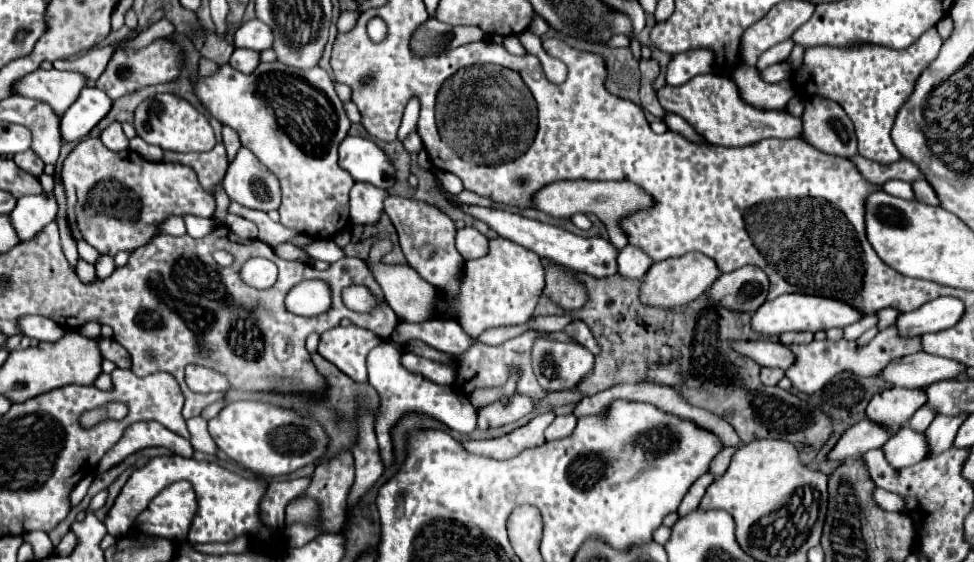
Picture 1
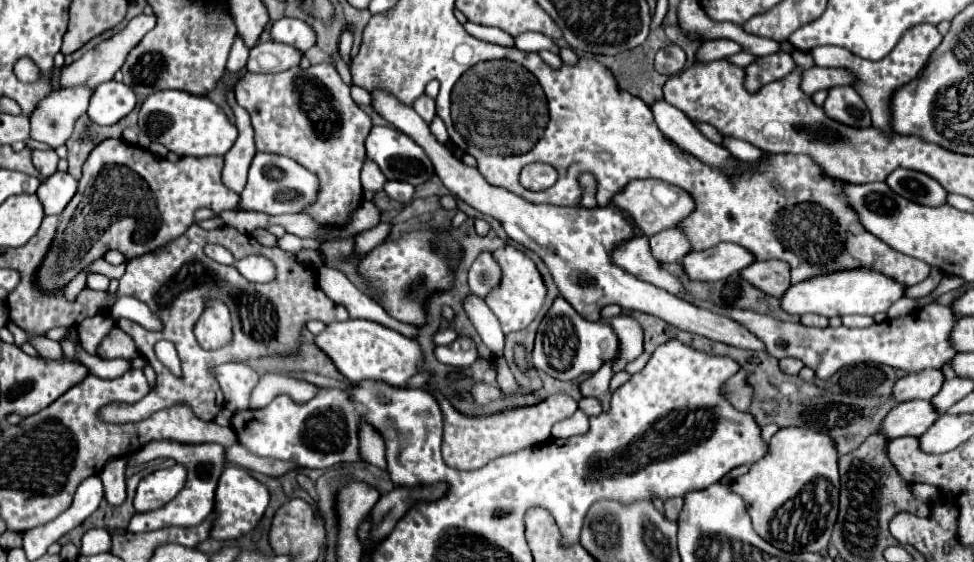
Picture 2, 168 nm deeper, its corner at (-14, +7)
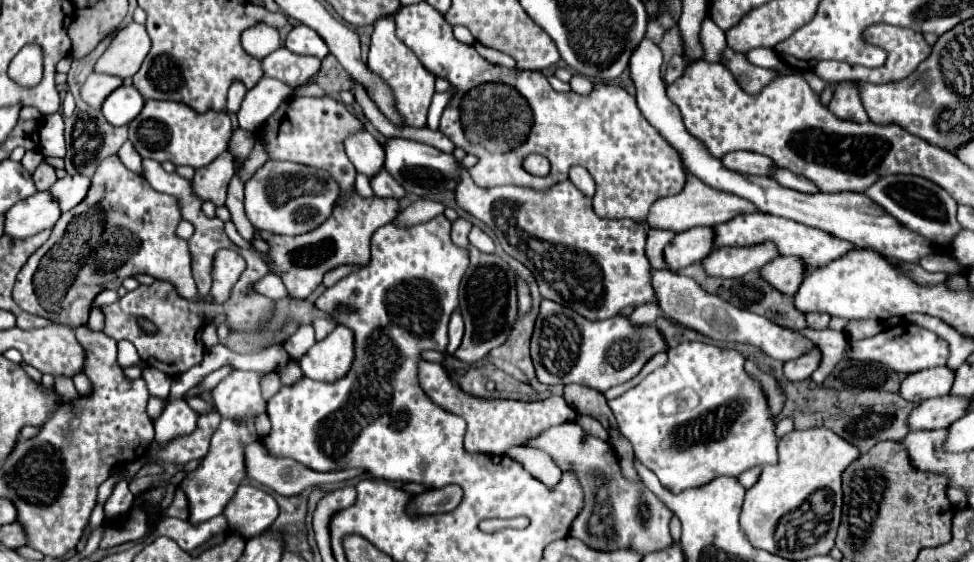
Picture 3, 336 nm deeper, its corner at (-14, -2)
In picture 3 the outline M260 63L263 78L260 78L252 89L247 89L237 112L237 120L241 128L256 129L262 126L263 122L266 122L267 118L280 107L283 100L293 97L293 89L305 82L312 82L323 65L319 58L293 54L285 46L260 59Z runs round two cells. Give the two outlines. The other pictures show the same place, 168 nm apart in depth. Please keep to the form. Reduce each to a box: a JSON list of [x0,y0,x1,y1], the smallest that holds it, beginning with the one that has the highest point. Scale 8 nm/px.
[[260,46,323,89],[237,77,293,129]]

